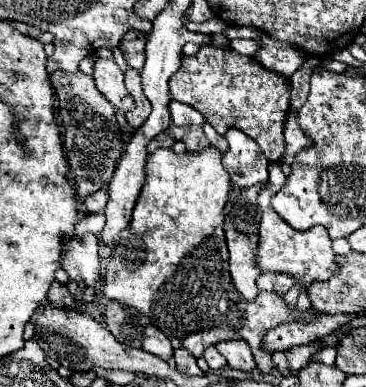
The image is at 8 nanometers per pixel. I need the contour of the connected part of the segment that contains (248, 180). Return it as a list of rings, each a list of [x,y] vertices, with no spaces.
[[[238,128],[226,132],[230,144],[228,152],[222,156],[222,164],[228,170],[236,186],[248,188],[268,180],[268,158],[262,154],[258,144]]]

